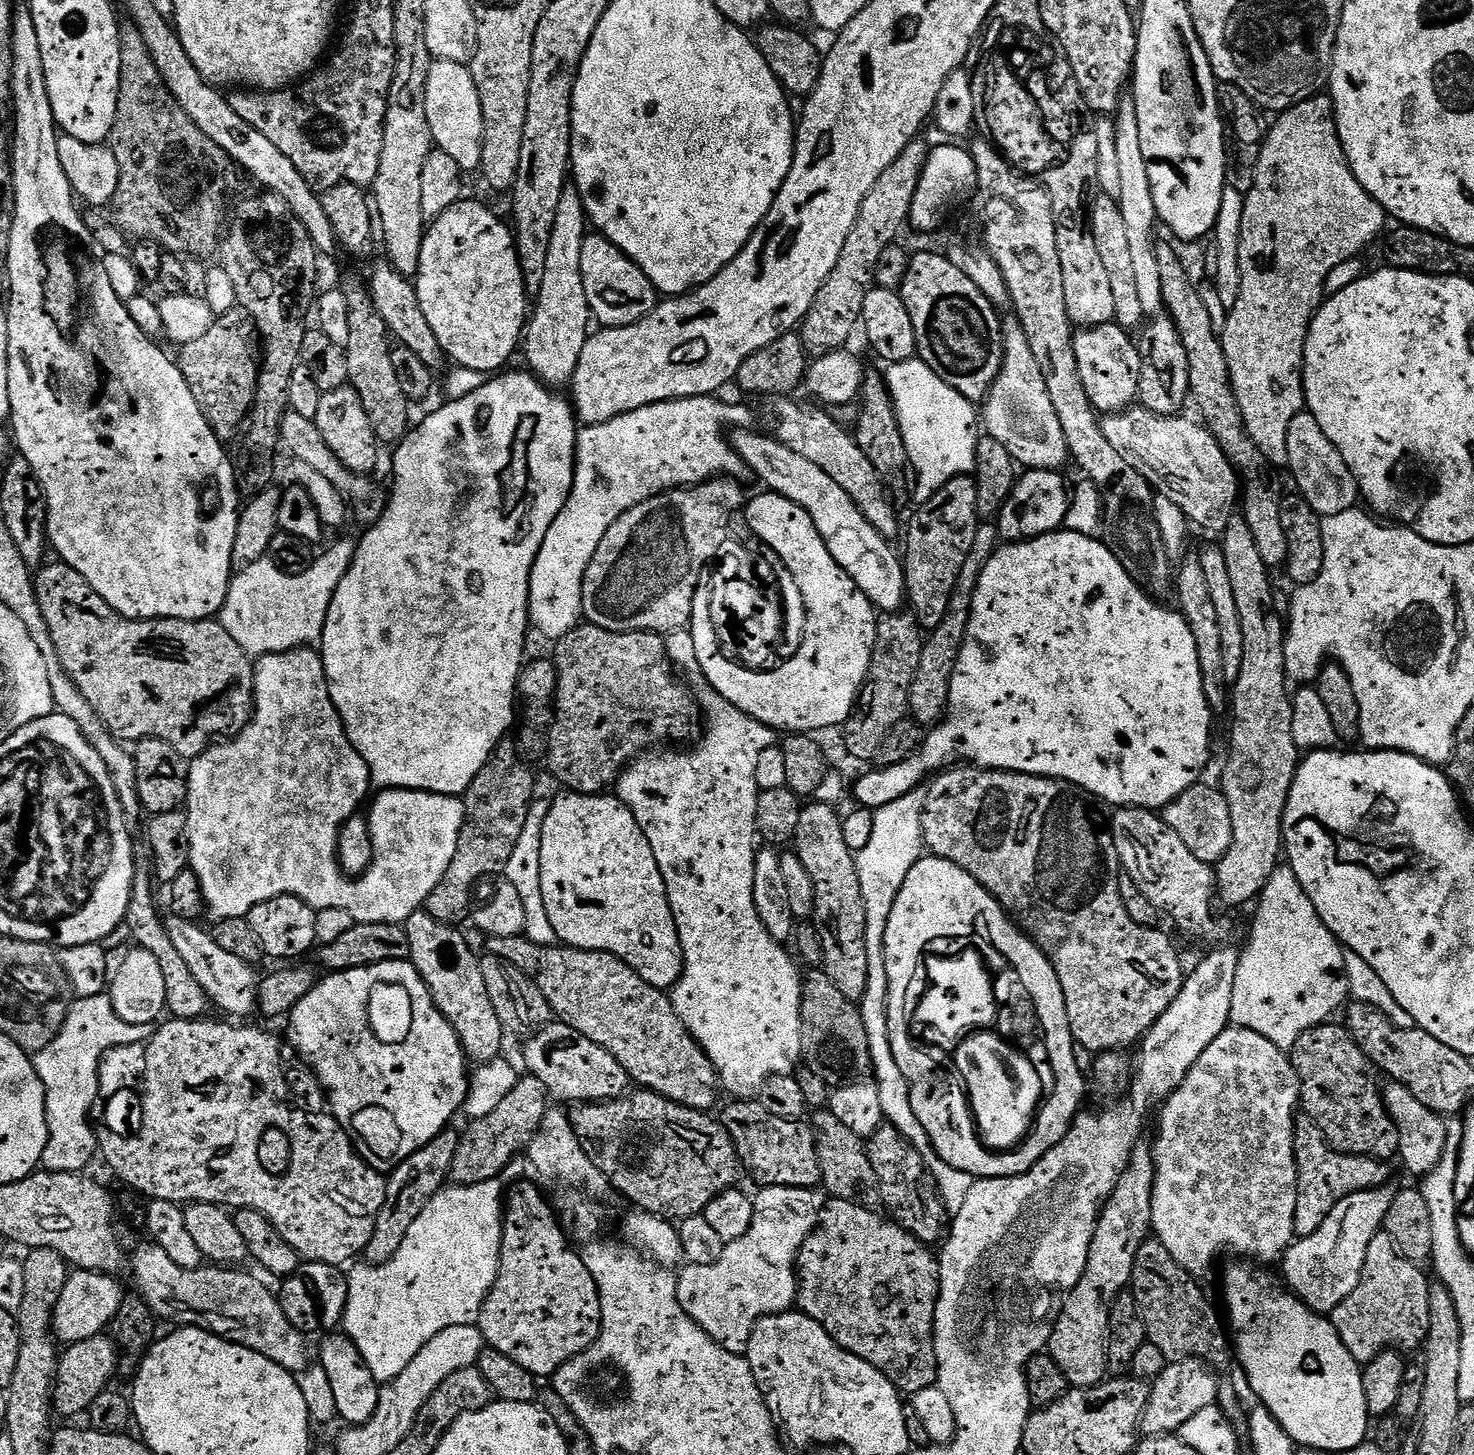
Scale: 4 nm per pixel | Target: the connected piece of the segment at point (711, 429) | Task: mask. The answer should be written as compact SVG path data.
M715 395L688 396L685 400L658 402L650 406L642 406L642 410L634 410L630 414L622 414L610 422L585 425L577 431L575 478L572 481L570 498L566 498L566 506L562 506L558 518L554 518L554 526L550 526L550 530L546 530L546 538L542 538L542 550L538 550L536 561L530 574L528 618L531 627L535 631L537 628L542 635L549 636L549 641L555 642L561 640L566 634L570 634L570 630L574 630L581 623L584 615L584 607L582 606L582 582L586 574L586 566L590 566L590 558L594 558L594 550L598 550L598 542L602 542L606 530L610 530L610 526L614 526L614 522L618 522L618 518L622 518L622 514L626 514L631 508L638 506L642 502L646 502L650 498L660 496L663 492L671 492L673 488L688 488L689 486L703 484L707 480L740 478L740 475L745 475L746 469L742 458L732 448L726 432L724 436L724 428L729 427L728 429L733 428L736 430L747 429L751 425L748 423L752 420L752 412L748 408L743 408L740 404L723 404L722 401L716 399L720 398L717 398Z

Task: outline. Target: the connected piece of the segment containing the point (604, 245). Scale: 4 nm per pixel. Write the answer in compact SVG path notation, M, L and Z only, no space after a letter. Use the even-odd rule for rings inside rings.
M599 234L585 235L582 242L582 287L586 290L586 302L590 306L595 323L606 328L630 326L646 318L658 303L658 293L650 278L646 278L644 271L622 249L614 246L614 242Z

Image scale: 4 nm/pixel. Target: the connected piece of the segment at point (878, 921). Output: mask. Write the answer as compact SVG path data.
M917 790L898 798L898 802L890 802L886 806L875 809L873 818L873 833L870 836L864 849L855 853L856 869L858 870L858 882L862 886L862 898L866 906L866 994L858 1002L860 1013L862 1014L862 1026L866 1026L866 1039L870 1041L870 1058L872 1066L871 1075L878 1090L878 1098L882 1102L882 1114L885 1121L891 1127L896 1128L907 1140L922 1154L929 1172L932 1173L933 1180L936 1181L936 1189L940 1192L940 1197L944 1200L945 1209L949 1213L955 1214L962 1210L962 1202L966 1202L966 1194L970 1194L974 1183L974 1177L965 1172L959 1172L954 1166L950 1166L939 1154L932 1149L930 1138L926 1130L914 1118L914 1106L910 1106L910 1086L902 1074L902 1069L898 1062L894 1062L894 1050L890 1050L890 1022L888 1021L888 979L886 978L886 954L884 953L884 939L886 938L886 922L890 918L890 910L894 910L894 898L898 898L898 890L902 890L902 882L906 882L906 874L920 860L924 847L924 831L922 830L922 814L926 796L923 791Z

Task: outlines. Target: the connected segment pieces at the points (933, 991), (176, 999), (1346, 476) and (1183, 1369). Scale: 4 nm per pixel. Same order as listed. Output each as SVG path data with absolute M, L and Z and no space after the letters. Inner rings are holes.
M968 952L968 956L959 959L938 958L930 967L930 978L927 982L926 996L921 998L918 1008L918 1029L932 1035L933 1045L944 1043L959 1045L970 1030L978 1027L978 1019L972 1016L972 1008L987 1009L990 990L984 972L980 972L980 960Z
M140 854L136 857L136 877L132 883L132 897L128 913L124 915L124 924L128 932L133 936L135 947L150 950L154 958L158 958L158 966L162 966L162 979L166 981L166 1002L167 1011L178 1020L198 1020L209 1015L210 1001L206 990L198 986L198 978L190 974L186 967L186 962L178 955L178 949L174 942L170 942L168 929L165 921L160 920L160 914L156 910L156 900L152 894L152 884L154 885L154 876L150 871L150 860L147 855Z
M1299 412L1294 422L1290 422L1290 430L1286 434L1286 454L1287 471L1292 471L1292 476L1296 479L1295 491L1306 502L1310 502L1310 506L1320 517L1342 514L1357 507L1361 499L1358 482L1354 474L1350 474L1350 466L1342 462L1342 454L1338 454L1334 442L1330 442L1330 438L1326 438L1326 433L1322 431L1322 426L1318 426L1318 418L1314 418L1312 412Z
M1196 1359L1169 1363L1159 1377L1151 1381L1152 1399L1148 1401L1144 1417L1140 1419L1140 1432L1145 1437L1170 1436L1179 1433L1180 1427L1198 1410L1206 1410L1217 1403L1221 1385L1208 1373L1207 1363Z

